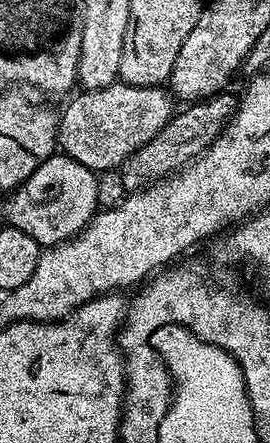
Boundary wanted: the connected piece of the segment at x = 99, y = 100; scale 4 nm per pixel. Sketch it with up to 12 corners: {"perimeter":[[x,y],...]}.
{"perimeter":[[159,85],[86,89],[60,110],[64,156],[120,170],[163,131]]}

